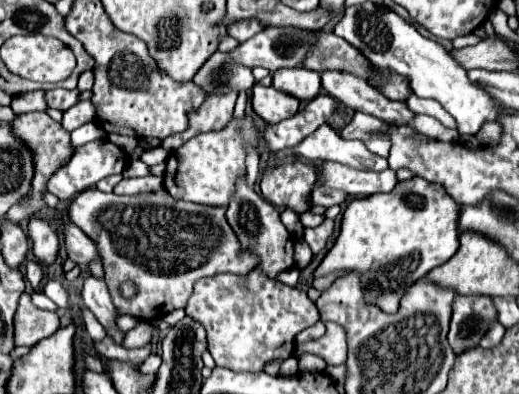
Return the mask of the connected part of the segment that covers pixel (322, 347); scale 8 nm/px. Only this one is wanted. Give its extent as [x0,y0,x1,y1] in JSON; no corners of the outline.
[296,321,348,365]

